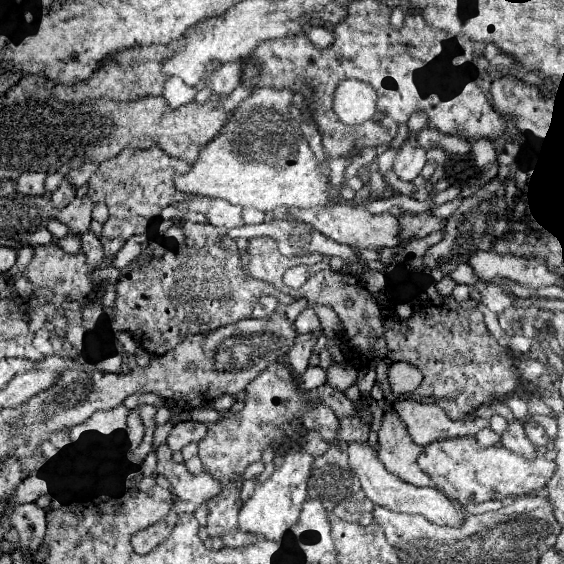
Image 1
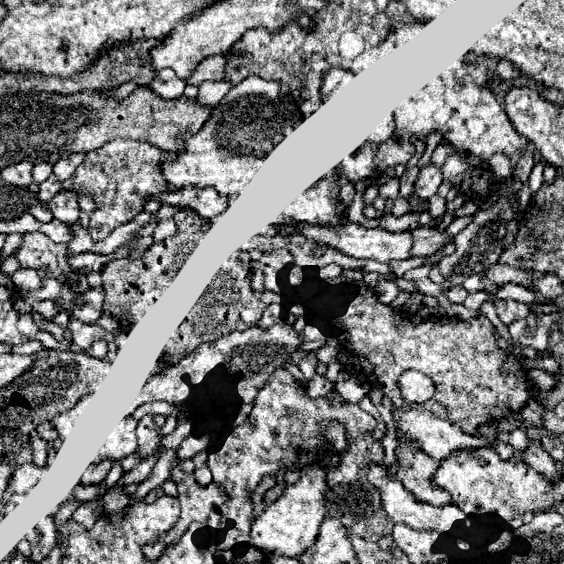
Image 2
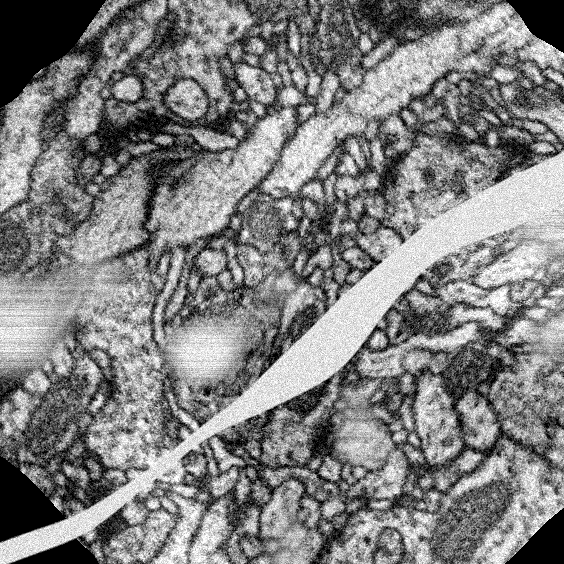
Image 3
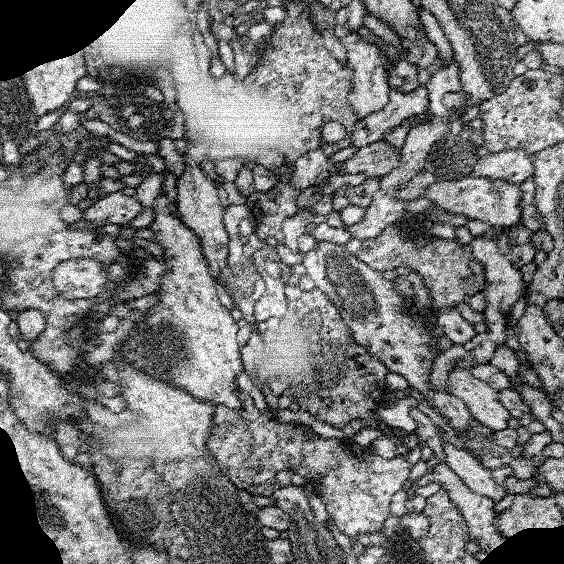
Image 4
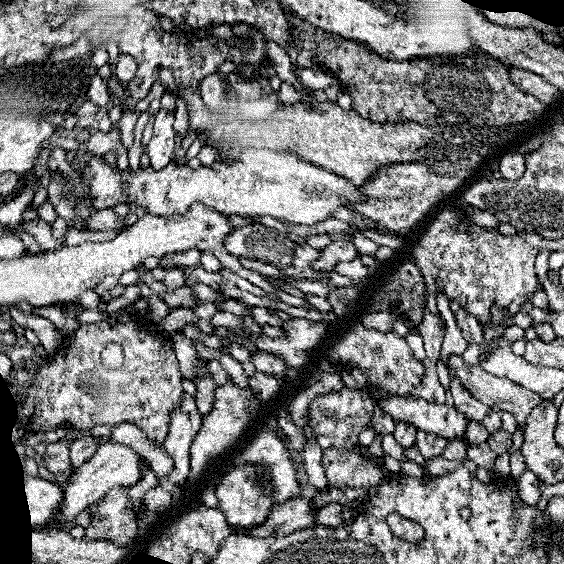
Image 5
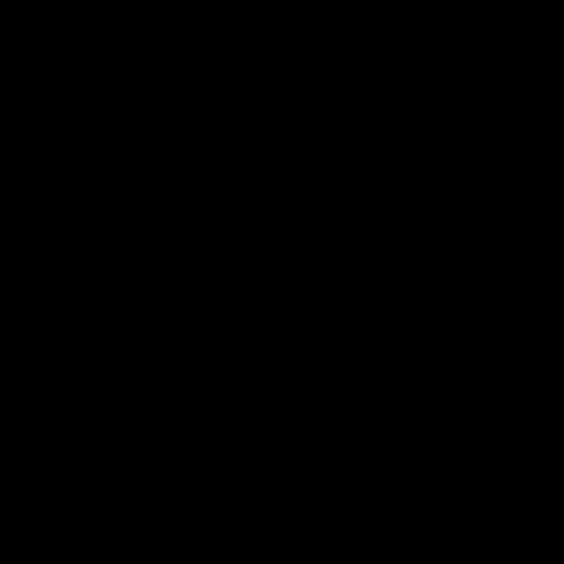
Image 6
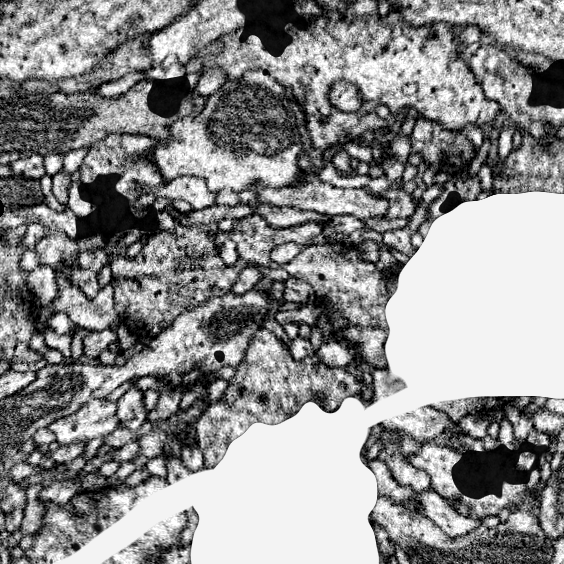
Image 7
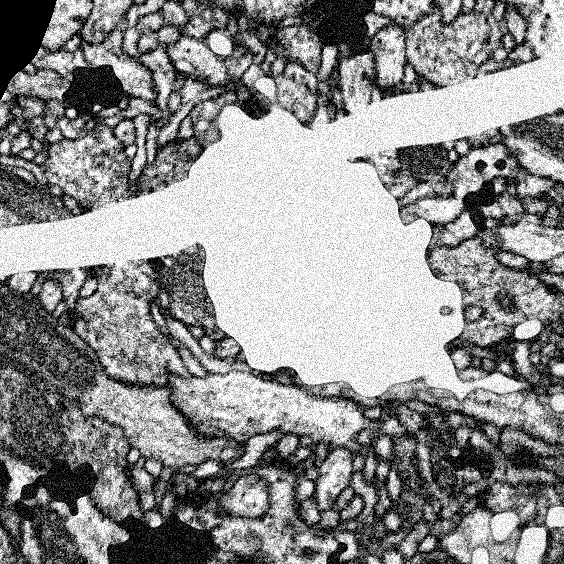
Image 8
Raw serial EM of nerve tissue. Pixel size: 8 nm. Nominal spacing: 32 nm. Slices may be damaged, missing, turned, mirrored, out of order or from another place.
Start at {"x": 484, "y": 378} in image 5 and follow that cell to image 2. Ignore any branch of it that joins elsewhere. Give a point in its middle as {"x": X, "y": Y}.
{"x": 10, "y": 367}

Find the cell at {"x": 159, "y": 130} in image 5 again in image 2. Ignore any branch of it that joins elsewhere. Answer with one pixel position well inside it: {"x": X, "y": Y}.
{"x": 430, "y": 179}

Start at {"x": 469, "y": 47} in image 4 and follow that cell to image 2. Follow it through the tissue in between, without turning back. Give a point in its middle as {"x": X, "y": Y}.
{"x": 538, "y": 554}

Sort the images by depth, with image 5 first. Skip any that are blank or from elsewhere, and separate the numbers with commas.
5, 8, 3, 4, 1, 2, 7

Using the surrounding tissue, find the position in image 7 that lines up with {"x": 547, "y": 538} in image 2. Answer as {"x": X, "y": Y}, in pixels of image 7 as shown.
{"x": 523, "y": 538}

